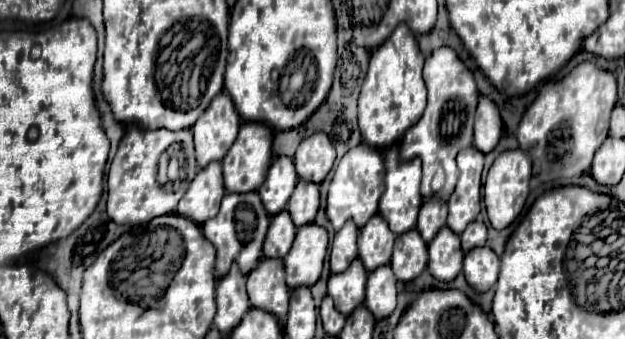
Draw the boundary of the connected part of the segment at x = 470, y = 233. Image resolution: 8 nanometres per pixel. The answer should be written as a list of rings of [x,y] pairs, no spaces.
[[[473,220],[461,234],[461,248],[463,252],[469,252],[471,248],[485,246],[485,240],[487,240],[487,226],[481,220]]]

